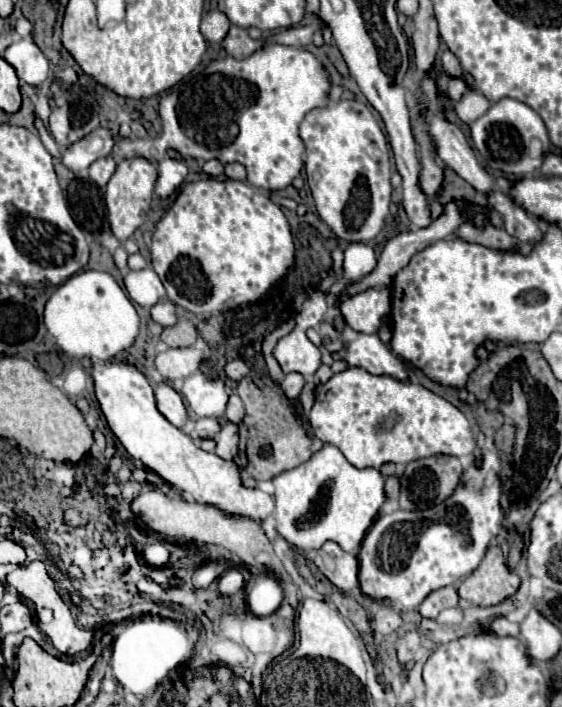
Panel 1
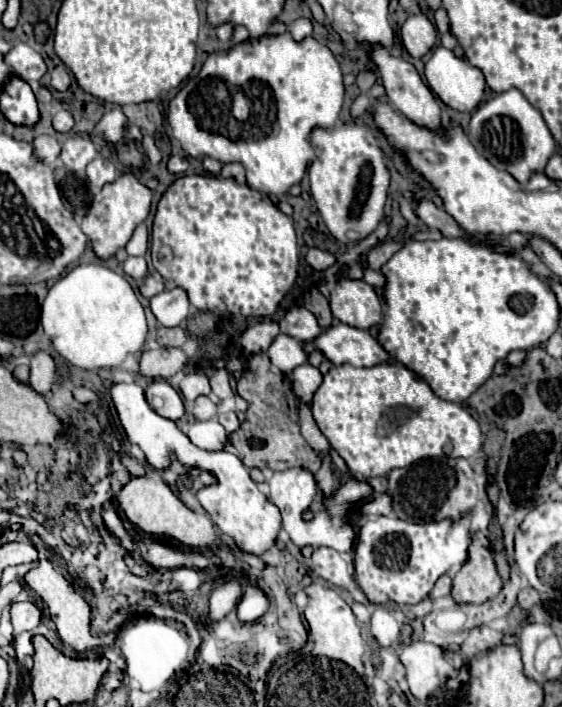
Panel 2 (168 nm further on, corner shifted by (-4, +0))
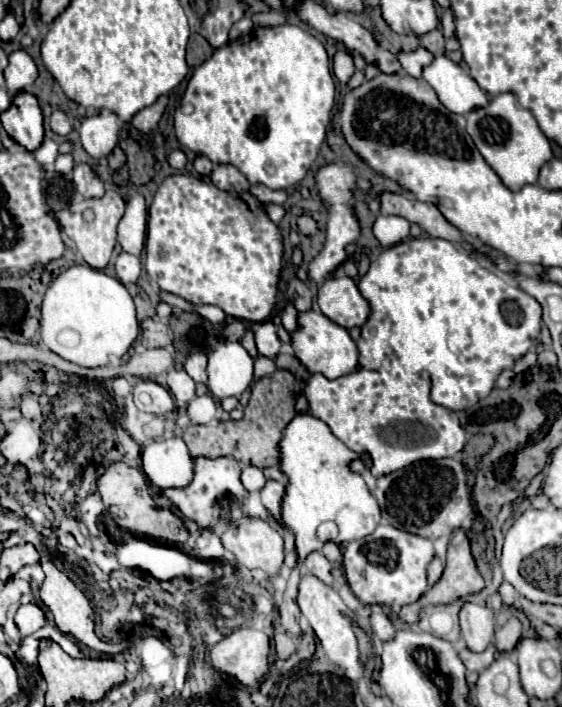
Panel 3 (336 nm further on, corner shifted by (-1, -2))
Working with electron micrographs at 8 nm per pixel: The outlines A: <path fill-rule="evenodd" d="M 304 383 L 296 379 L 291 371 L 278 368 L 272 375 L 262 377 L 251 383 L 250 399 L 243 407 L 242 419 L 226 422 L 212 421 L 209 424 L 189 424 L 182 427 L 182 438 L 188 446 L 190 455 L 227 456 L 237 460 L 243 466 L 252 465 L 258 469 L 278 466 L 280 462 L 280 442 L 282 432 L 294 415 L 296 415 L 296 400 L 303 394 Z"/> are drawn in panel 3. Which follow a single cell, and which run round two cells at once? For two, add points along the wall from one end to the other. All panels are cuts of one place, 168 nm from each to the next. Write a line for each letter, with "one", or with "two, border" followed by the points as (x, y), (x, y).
A: one

